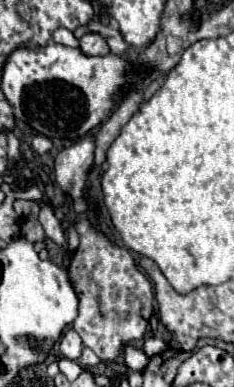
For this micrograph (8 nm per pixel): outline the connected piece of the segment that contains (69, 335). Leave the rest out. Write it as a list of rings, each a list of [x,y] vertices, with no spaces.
[[[68,326],[60,338],[60,352],[70,360],[78,360],[82,356],[82,350],[84,350],[82,338],[72,326]]]

